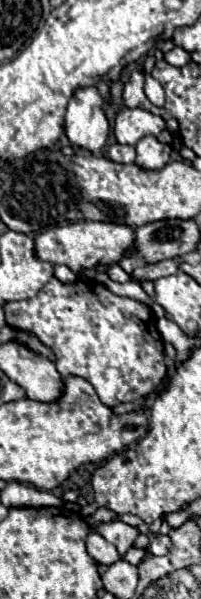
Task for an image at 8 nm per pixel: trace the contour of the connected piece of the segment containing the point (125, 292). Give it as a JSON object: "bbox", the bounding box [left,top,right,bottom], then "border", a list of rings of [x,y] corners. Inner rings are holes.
{"bbox":[105,276,153,304],"border":[[[105,276],[105,286],[111,290],[111,292],[115,292],[115,294],[119,294],[119,296],[129,296],[129,298],[135,298],[135,300],[141,300],[141,302],[145,302],[145,304],[153,304],[153,300],[143,292],[143,288],[139,286],[139,284],[135,284],[135,282],[125,282],[125,284],[117,284],[117,282],[113,282],[113,280],[109,280],[107,276]]]}

